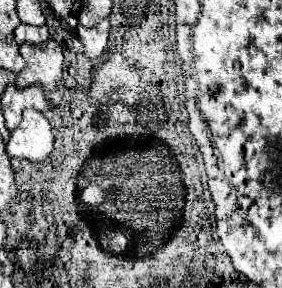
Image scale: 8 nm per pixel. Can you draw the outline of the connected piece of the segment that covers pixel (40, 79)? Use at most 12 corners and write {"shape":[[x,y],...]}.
{"shape":[[53,39],[21,45],[17,87],[39,85],[57,107],[63,99],[63,53]]}

